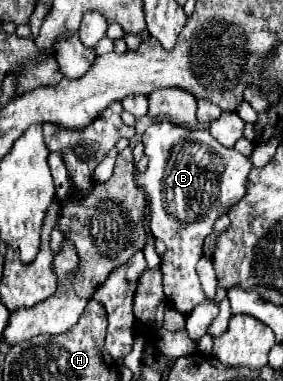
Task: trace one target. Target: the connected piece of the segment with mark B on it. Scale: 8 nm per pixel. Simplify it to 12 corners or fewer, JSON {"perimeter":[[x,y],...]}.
{"perimeter":[[208,130],[142,134],[164,294],[188,316],[214,222],[252,164]]}

